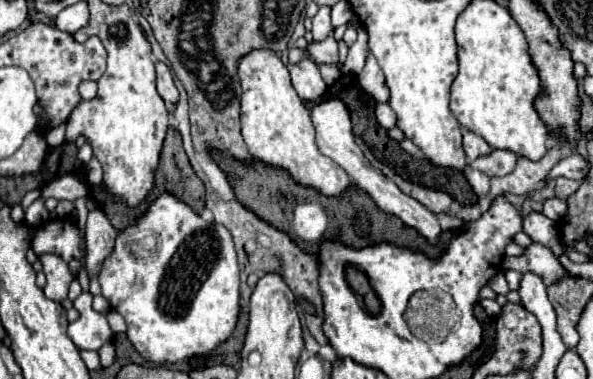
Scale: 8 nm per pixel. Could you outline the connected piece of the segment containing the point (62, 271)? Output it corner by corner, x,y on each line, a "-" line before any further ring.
41,254
37,256
43,264
43,272
47,276
47,286
43,288
45,296
55,300
55,302
61,302
67,298
67,292
69,292
69,284
73,282
73,274
67,266
67,262
63,262
63,258
59,258
57,254

